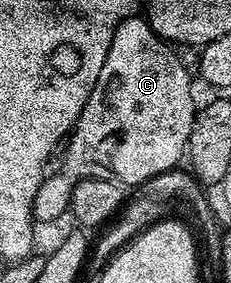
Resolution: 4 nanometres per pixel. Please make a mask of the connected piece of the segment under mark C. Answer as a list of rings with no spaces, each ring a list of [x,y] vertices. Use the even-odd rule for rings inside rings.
[[[144,17],[123,18],[113,29],[111,44],[107,48],[103,66],[99,68],[95,88],[91,88],[91,96],[87,96],[87,104],[83,104],[83,112],[68,135],[64,147],[65,159],[54,174],[52,171],[42,181],[33,202],[33,216],[38,223],[53,222],[61,213],[66,213],[74,188],[84,178],[102,178],[132,188],[140,182],[148,183],[157,174],[172,171],[178,165],[176,162],[186,157],[193,118],[199,106],[193,103],[193,82],[189,79],[189,70],[181,63],[176,52],[170,43],[149,27]]]

